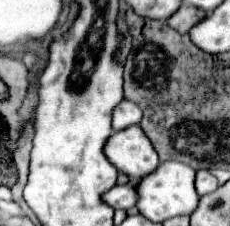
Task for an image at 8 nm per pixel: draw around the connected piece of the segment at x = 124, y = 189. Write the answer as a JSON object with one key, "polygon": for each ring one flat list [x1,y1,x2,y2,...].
{"polygon":[[130,181,130,183,126,183,126,185,116,185,116,187,112,187,110,191,106,191,104,195,102,195,102,201,106,203,106,205,110,205,112,209,130,209,130,207,134,207,134,203,136,203,136,195,134,195,134,183,136,181]]}

